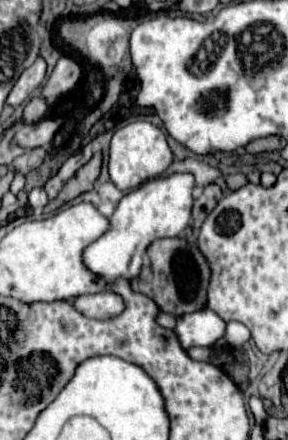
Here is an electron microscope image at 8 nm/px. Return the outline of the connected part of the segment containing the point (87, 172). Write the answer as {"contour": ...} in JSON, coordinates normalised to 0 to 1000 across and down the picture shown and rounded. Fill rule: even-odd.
{"contour":[[[326,339],[319,361],[285,384],[271,384],[271,393],[222,420],[215,439],[188,457],[174,457],[174,466],[160,470],[160,484],[181,484],[188,475],[215,470],[222,461],[264,452],[278,439],[313,434],[347,398],[347,380],[354,380],[354,339]]]}

